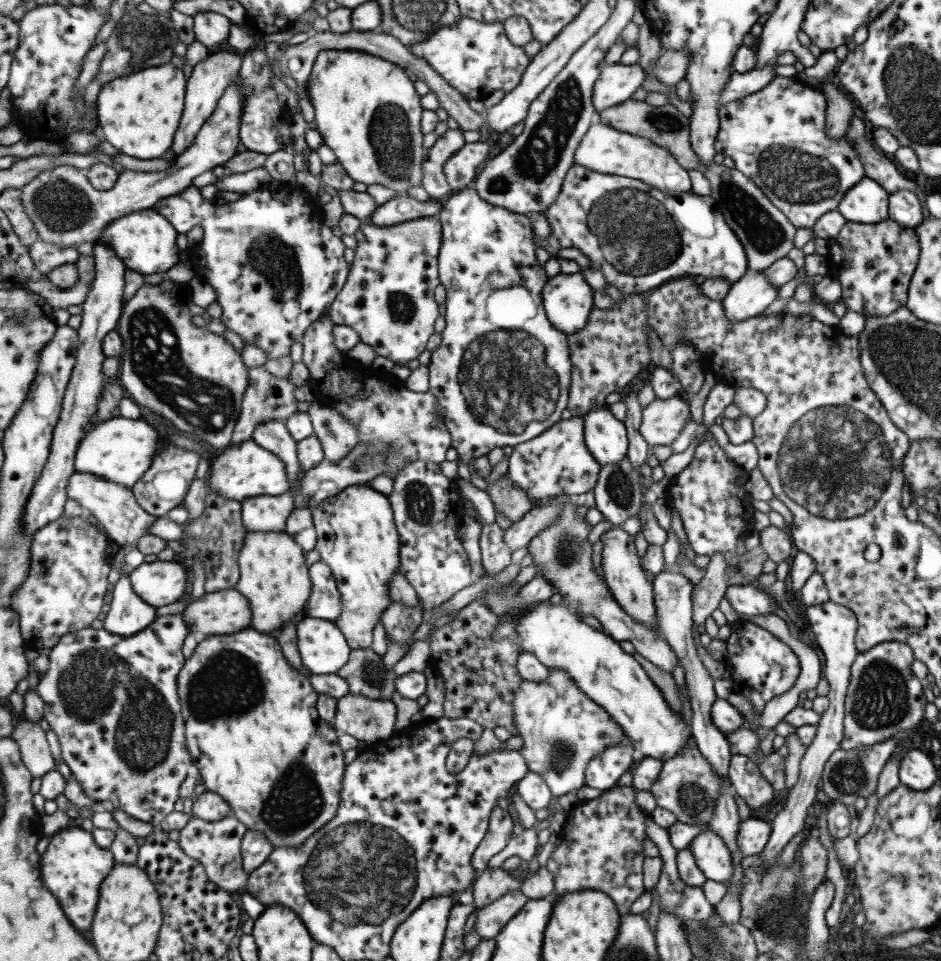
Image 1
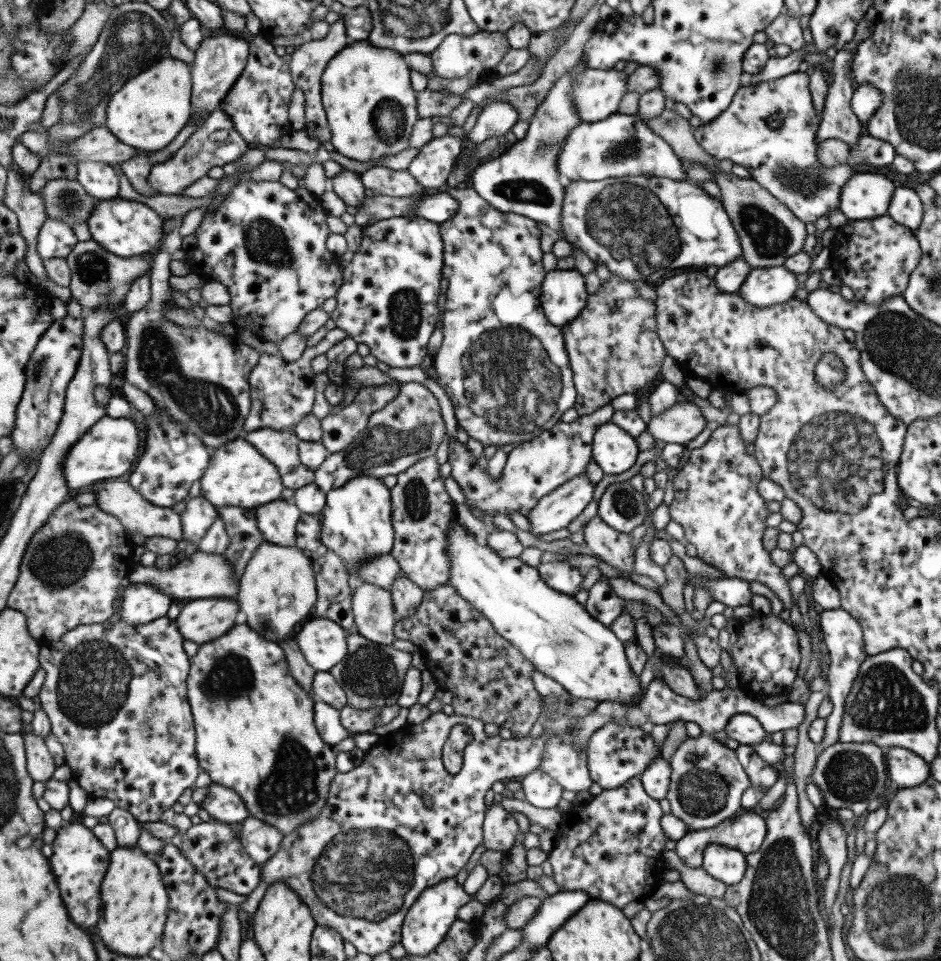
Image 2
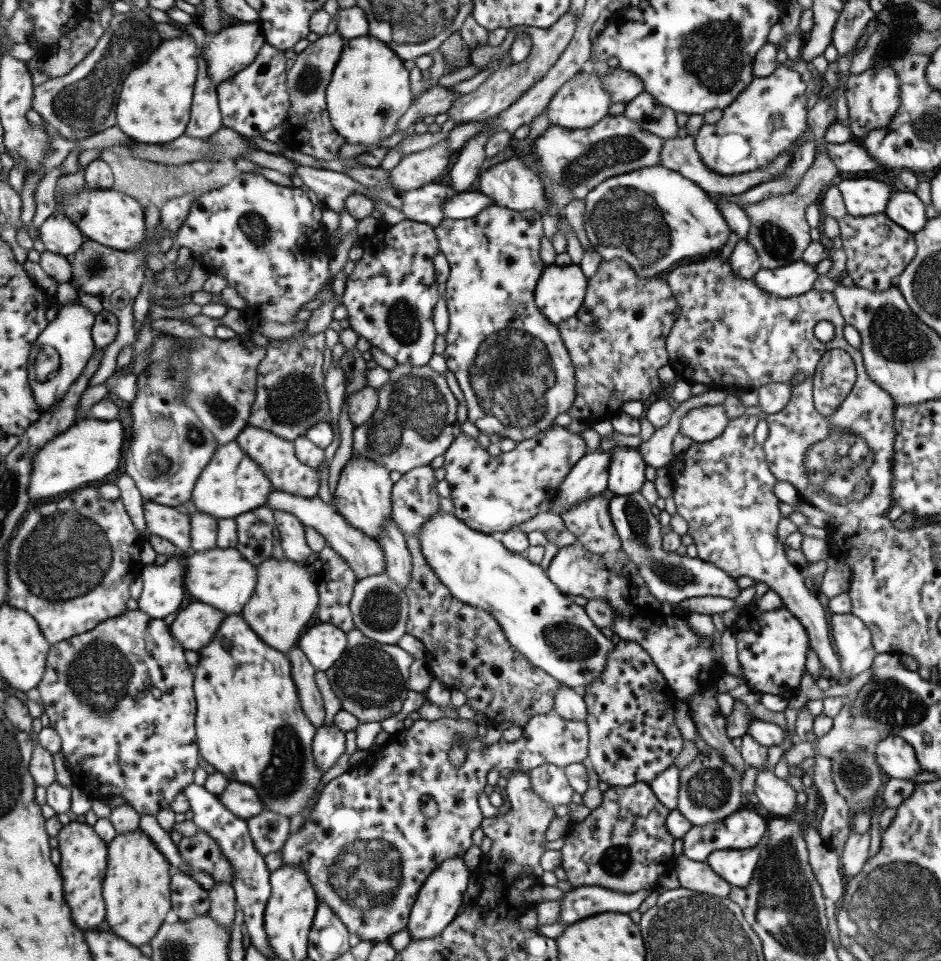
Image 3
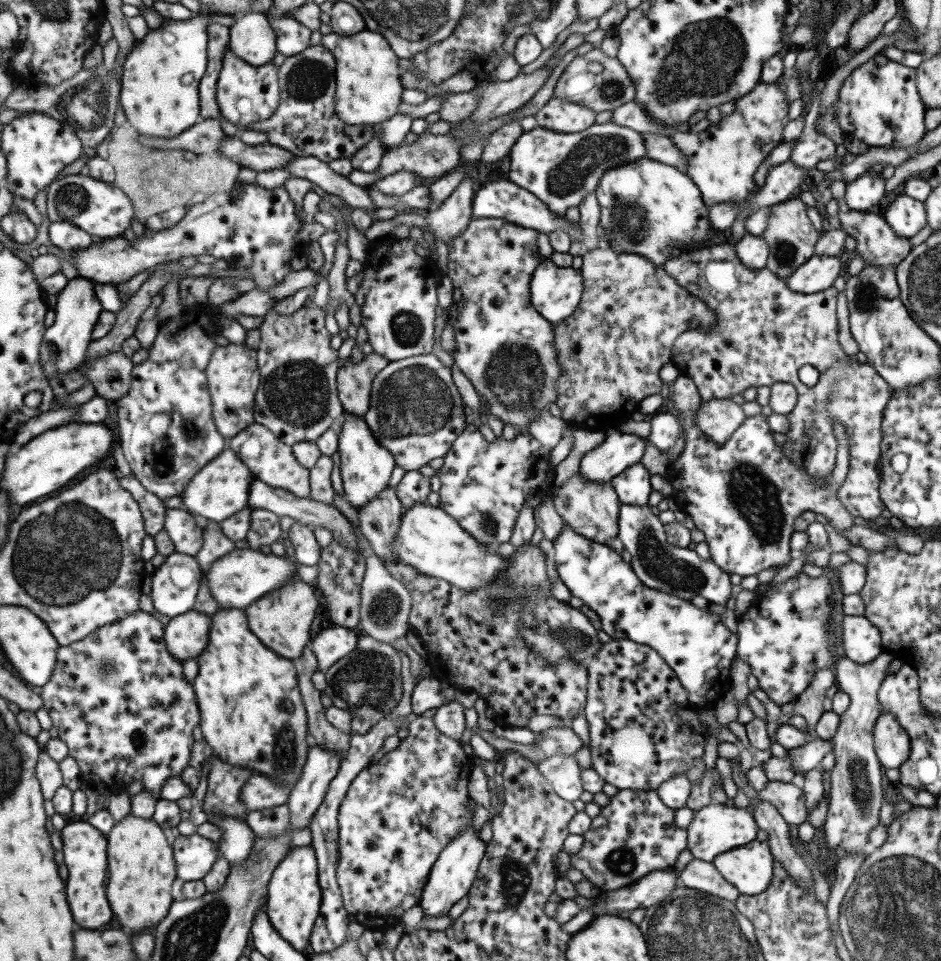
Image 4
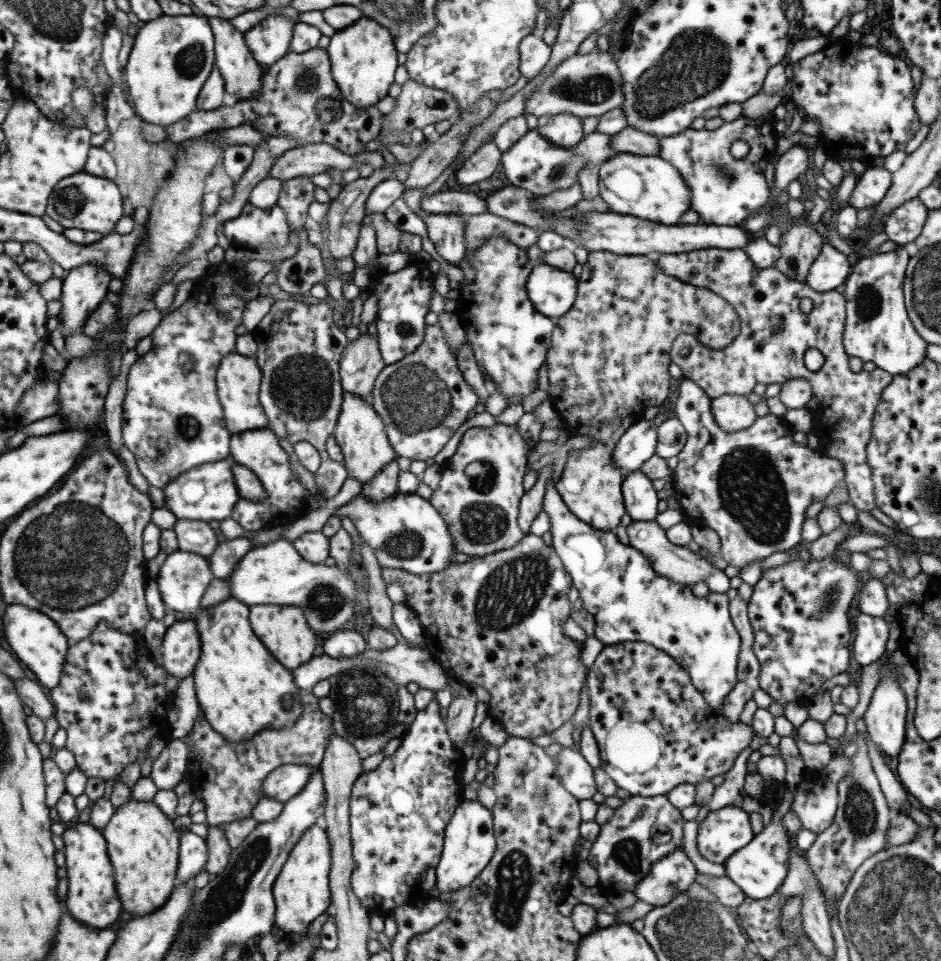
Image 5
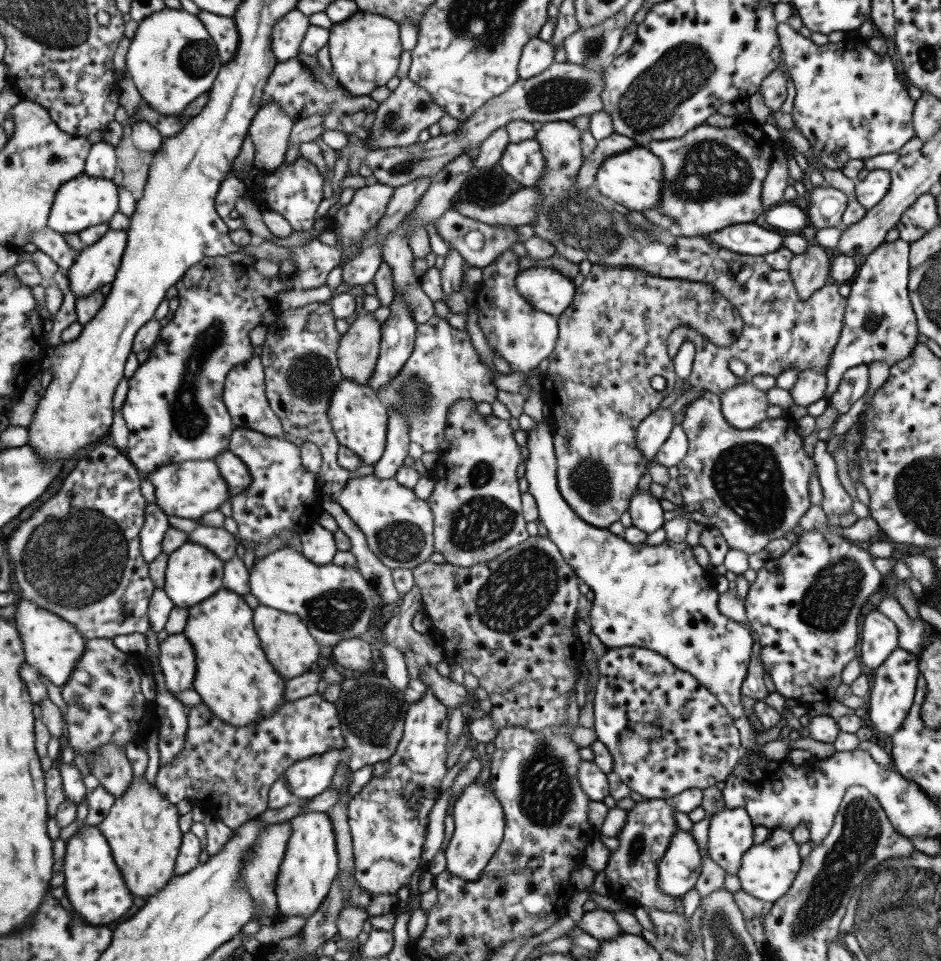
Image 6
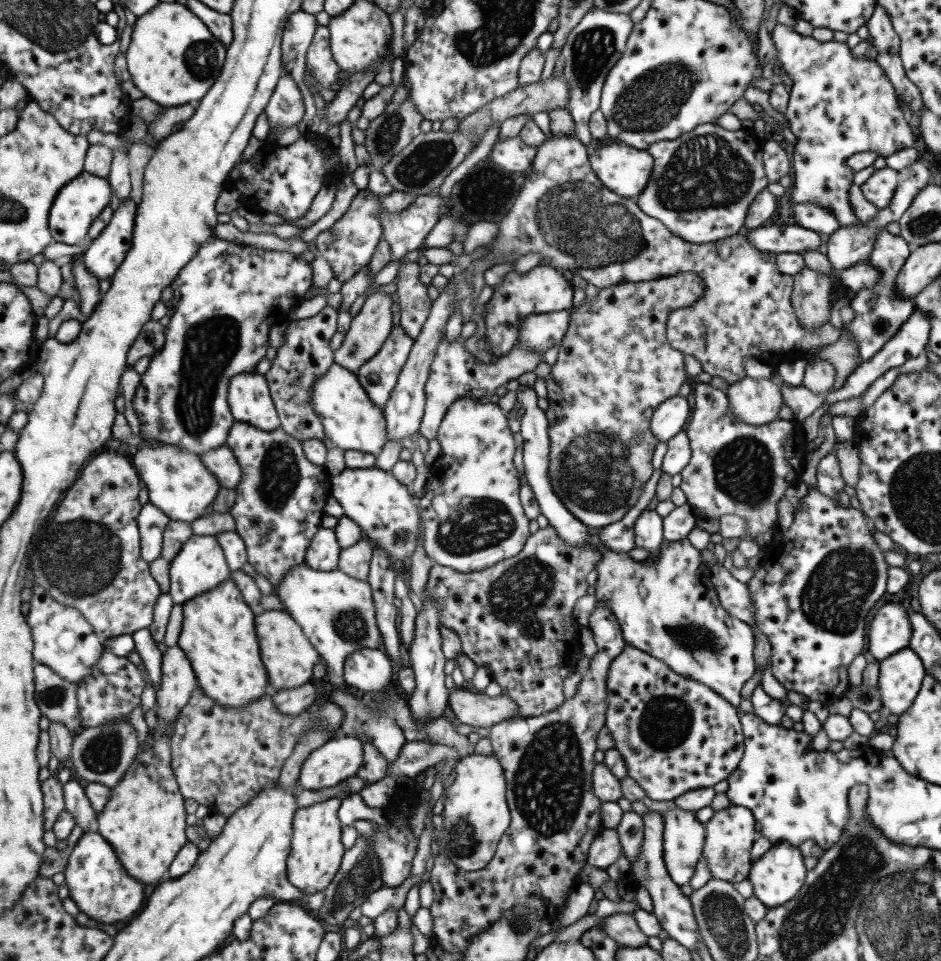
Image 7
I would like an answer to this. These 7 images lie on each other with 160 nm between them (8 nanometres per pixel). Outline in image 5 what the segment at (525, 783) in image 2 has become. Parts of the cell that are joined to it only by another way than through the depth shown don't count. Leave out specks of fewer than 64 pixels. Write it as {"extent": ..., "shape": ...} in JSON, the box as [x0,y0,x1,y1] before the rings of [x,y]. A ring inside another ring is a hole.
{"extent":[555,747,597,800],"shape":[[[568,747],[561,749],[557,755],[555,772],[565,791],[577,800],[590,799],[597,790],[593,781],[593,768],[578,751]]]}

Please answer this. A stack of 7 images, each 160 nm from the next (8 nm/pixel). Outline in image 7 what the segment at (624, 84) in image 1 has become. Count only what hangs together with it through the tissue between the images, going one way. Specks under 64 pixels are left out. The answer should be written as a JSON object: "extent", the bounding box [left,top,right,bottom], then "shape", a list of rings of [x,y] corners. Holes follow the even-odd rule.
{"extent":[485,135,840,385],"shape":[[[553,135],[552,138],[547,138],[539,146],[536,146],[535,158],[531,162],[531,167],[527,171],[527,178],[521,186],[521,190],[517,193],[517,196],[513,199],[511,208],[507,211],[507,214],[499,221],[498,231],[495,238],[485,245],[490,245],[489,253],[485,255],[485,258],[491,259],[498,256],[508,256],[513,253],[516,259],[523,256],[528,252],[538,252],[543,260],[549,260],[550,267],[562,272],[562,268],[567,268],[571,272],[576,272],[579,276],[593,284],[597,288],[603,288],[609,285],[616,285],[617,283],[624,282],[645,282],[653,279],[665,278],[681,272],[693,272],[695,273],[705,285],[703,294],[697,298],[697,302],[692,307],[681,308],[676,311],[675,315],[670,315],[666,320],[666,339],[669,346],[673,350],[678,350],[685,355],[693,356],[697,362],[699,362],[702,372],[709,374],[709,376],[717,376],[717,378],[723,378],[725,382],[730,385],[742,378],[744,375],[744,360],[753,358],[760,361],[763,364],[767,364],[772,368],[775,368],[779,363],[792,363],[798,359],[805,358],[806,352],[810,348],[819,348],[819,346],[827,346],[833,344],[839,337],[840,331],[835,329],[829,321],[825,321],[818,329],[815,329],[813,334],[802,329],[800,322],[797,320],[796,314],[793,313],[793,308],[790,306],[790,292],[792,291],[792,276],[781,274],[776,267],[776,258],[772,252],[759,252],[756,248],[748,242],[743,233],[737,232],[733,236],[703,244],[693,244],[685,242],[677,235],[671,234],[669,230],[665,228],[655,217],[651,218],[644,212],[639,210],[636,205],[636,201],[633,198],[623,198],[617,196],[614,192],[605,188],[601,184],[601,181],[595,177],[593,171],[591,171],[587,155],[589,148],[583,146],[581,141],[574,135]]]}

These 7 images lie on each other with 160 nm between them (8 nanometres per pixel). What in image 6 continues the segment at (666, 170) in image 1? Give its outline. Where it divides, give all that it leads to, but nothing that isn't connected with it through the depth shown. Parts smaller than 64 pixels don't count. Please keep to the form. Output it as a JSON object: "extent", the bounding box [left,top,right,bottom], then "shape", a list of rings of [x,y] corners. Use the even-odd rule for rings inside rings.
{"extent":[498,139,543,187],"shape":[[[533,139],[508,142],[498,163],[502,172],[523,187],[535,186],[543,173],[543,156]]]}

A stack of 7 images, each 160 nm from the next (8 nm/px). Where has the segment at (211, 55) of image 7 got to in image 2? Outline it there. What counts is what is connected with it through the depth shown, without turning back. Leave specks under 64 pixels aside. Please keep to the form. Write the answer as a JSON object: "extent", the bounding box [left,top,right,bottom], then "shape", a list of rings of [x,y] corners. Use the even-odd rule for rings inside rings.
{"extent":[106,57,192,152],"shape":[[[166,57],[137,77],[129,79],[122,90],[113,94],[107,108],[106,127],[129,146],[151,152],[163,150],[181,134],[191,119],[192,78],[191,64]]]}

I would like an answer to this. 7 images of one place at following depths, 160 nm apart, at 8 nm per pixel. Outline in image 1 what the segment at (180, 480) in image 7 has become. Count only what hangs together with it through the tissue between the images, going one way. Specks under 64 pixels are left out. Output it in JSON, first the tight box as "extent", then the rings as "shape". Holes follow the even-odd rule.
{"extent":[209,439,291,502],"shape":[[[251,439],[224,448],[210,464],[209,488],[233,502],[243,502],[257,495],[279,496],[291,490],[285,472],[285,463],[271,451]]]}

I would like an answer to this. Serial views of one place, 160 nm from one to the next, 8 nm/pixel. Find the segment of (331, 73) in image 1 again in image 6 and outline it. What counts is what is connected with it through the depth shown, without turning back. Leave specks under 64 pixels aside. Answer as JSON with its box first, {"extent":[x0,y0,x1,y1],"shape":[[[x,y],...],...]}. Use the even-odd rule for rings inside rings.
{"extent":[327,10,402,98],"shape":[[[357,10],[345,21],[333,23],[328,30],[327,48],[329,59],[333,67],[332,75],[343,89],[353,98],[369,95],[373,89],[384,86],[387,80],[391,80],[397,71],[400,54],[402,52],[398,25],[379,14],[371,14]]]}

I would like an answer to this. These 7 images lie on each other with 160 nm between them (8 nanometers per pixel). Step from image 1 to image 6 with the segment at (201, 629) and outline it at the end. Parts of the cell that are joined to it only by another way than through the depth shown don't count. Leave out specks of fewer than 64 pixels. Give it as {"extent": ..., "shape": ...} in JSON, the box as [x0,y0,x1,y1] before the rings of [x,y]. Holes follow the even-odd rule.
{"extent":[159,634,197,693],"shape":[[[183,634],[169,635],[160,644],[159,666],[171,693],[194,688],[197,674],[197,656],[193,644]]]}

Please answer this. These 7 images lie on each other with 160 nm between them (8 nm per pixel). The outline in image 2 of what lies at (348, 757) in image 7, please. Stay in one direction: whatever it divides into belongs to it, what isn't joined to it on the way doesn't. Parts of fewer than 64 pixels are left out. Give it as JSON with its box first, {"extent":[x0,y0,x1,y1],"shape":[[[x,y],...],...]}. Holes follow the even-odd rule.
{"extent":[202,783,248,823],"shape":[[[212,783],[207,798],[202,802],[202,813],[205,818],[222,823],[240,823],[248,816],[235,791]]]}

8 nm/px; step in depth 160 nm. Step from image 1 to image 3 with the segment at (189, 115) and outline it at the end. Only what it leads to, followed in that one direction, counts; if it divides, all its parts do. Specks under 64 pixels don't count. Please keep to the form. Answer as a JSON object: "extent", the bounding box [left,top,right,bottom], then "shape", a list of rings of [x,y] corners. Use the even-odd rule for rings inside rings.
{"extent":[168,18,266,86],"shape":[[[170,18],[168,25],[175,26],[179,31],[195,39],[199,51],[201,51],[201,54],[209,61],[208,78],[211,79],[211,82],[215,86],[247,68],[256,58],[257,54],[260,53],[261,46],[266,43],[264,30],[257,21],[251,23],[236,21],[233,26],[229,26],[221,30],[221,32],[217,32],[215,36],[209,36],[209,34],[203,30],[202,26],[198,27],[193,23],[181,25]]]}

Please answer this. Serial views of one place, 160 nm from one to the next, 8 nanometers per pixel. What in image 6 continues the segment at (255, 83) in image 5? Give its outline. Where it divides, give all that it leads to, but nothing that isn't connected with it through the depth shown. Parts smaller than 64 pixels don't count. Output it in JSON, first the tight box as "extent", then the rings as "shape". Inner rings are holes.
{"extent":[198,10,238,64],"shape":[[[200,10],[198,16],[207,27],[212,42],[216,45],[217,55],[220,56],[221,63],[225,64],[231,61],[235,57],[238,42],[233,19],[206,10]]]}

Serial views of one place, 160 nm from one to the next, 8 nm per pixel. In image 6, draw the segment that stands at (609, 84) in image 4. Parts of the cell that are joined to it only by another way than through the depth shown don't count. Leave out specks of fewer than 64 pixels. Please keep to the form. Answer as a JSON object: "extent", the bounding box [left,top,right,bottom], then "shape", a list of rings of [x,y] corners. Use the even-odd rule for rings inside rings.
{"extent":[362,62,603,187],"shape":[[[567,62],[552,63],[535,77],[517,79],[505,93],[489,99],[481,109],[477,109],[465,120],[461,127],[451,133],[429,137],[424,143],[417,141],[405,147],[378,148],[368,151],[362,165],[371,170],[377,183],[398,187],[417,178],[431,178],[441,168],[453,162],[465,149],[477,148],[491,132],[505,126],[509,121],[532,122],[569,121],[576,116],[590,116],[602,111],[601,91],[603,91],[603,71],[589,72],[583,66]]]}

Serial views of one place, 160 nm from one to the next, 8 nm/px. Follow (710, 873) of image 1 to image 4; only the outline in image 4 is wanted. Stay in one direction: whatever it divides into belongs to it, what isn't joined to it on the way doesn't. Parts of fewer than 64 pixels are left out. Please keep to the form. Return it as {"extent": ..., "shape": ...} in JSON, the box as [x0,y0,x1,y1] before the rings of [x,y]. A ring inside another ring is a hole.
{"extent":[710,839,772,897],"shape":[[[755,839],[743,846],[717,854],[710,863],[738,890],[738,894],[750,897],[769,886],[772,860],[768,841]]]}

